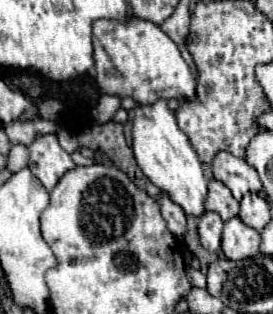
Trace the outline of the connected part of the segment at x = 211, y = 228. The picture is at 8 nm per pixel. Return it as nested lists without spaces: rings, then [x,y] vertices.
[[[207,212],[199,220],[199,238],[203,248],[211,252],[221,252],[221,234],[223,234],[223,220],[215,212]]]

